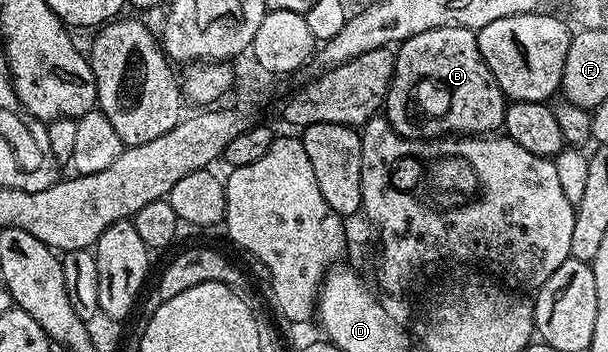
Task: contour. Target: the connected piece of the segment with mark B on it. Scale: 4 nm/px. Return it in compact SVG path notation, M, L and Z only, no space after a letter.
M437 27L398 46L385 116L402 137L491 135L503 129L508 102L479 50L474 29Z

